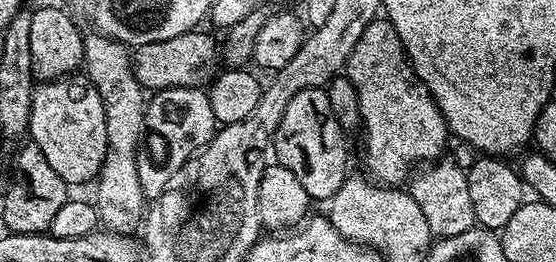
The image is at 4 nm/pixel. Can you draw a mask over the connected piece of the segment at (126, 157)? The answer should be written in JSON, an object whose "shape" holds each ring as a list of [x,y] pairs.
{"shape":[[[91,32],[84,37],[83,66],[86,77],[91,79],[101,96],[101,104],[105,104],[107,155],[99,169],[93,201],[99,211],[100,223],[116,234],[127,236],[135,225],[135,229],[140,225],[145,214],[145,199],[139,179],[141,158],[138,156],[139,141],[145,135],[147,124],[145,91],[135,75],[132,51],[104,34]]]}

